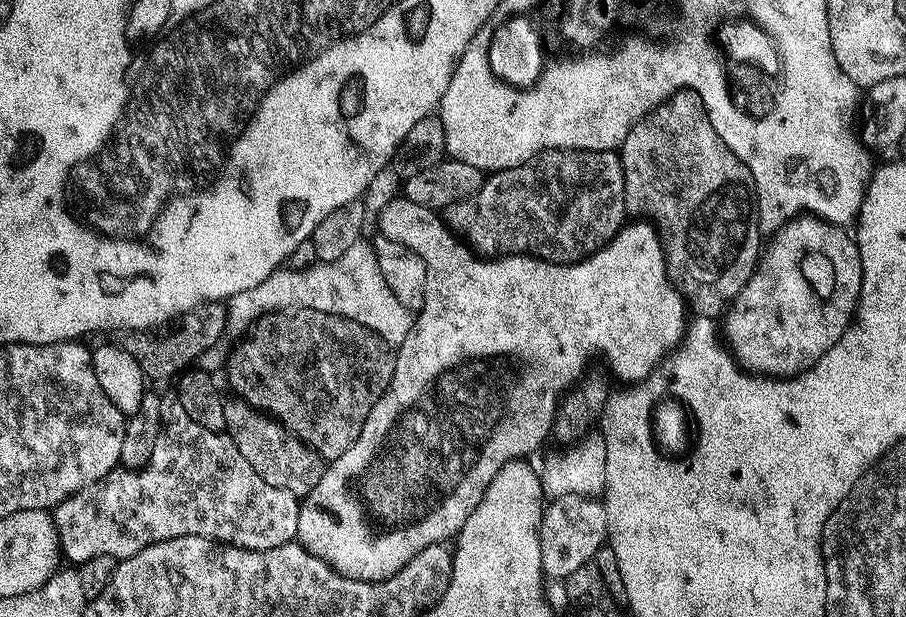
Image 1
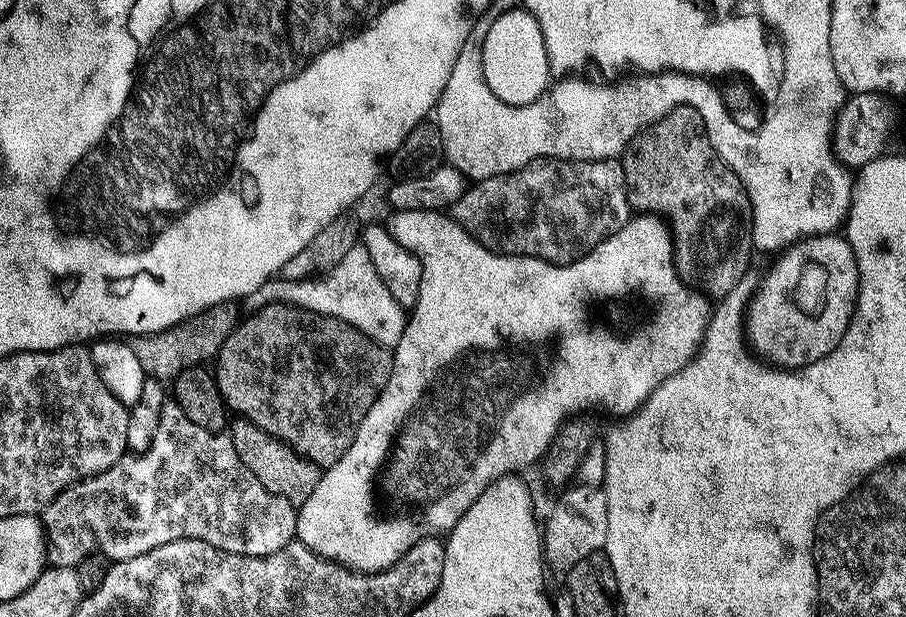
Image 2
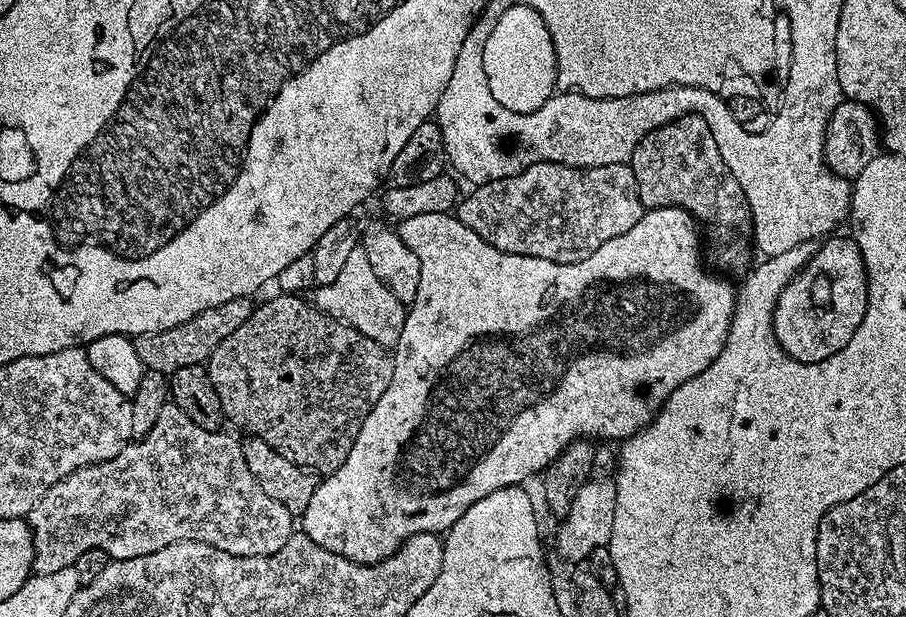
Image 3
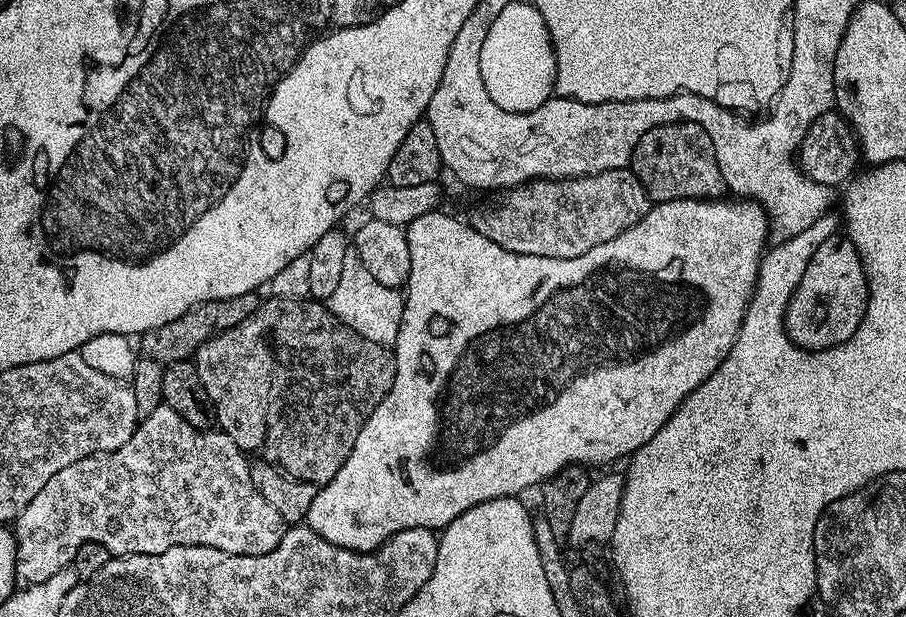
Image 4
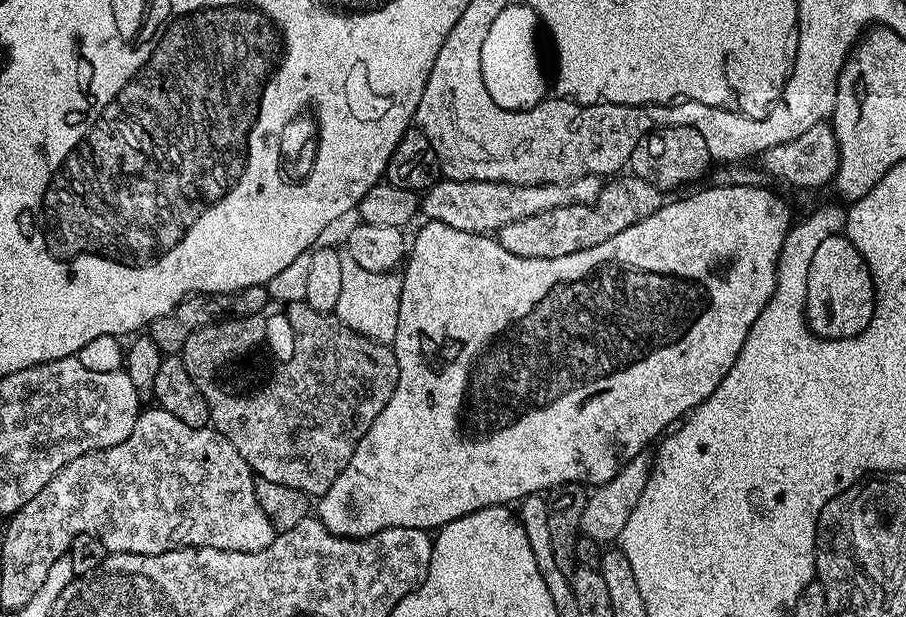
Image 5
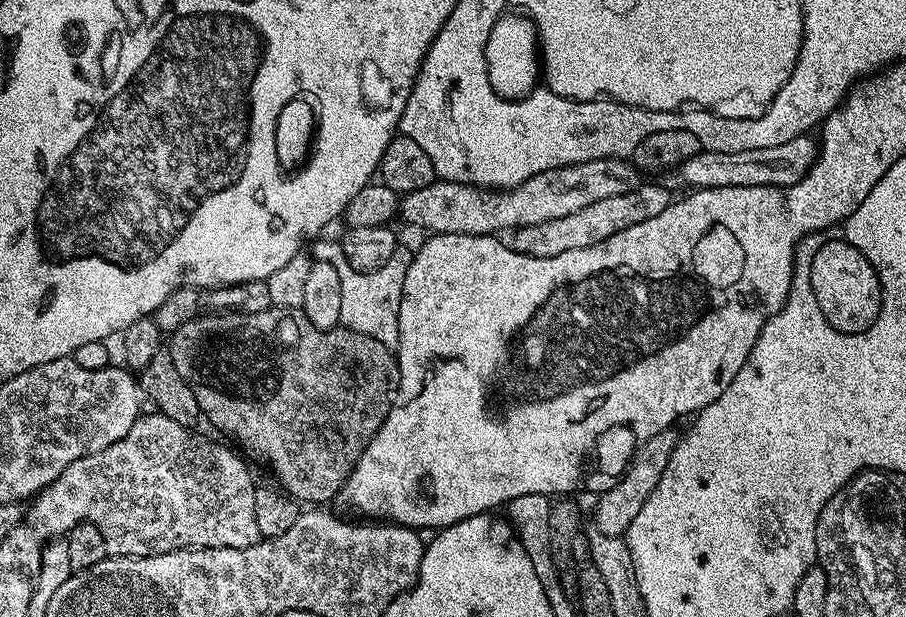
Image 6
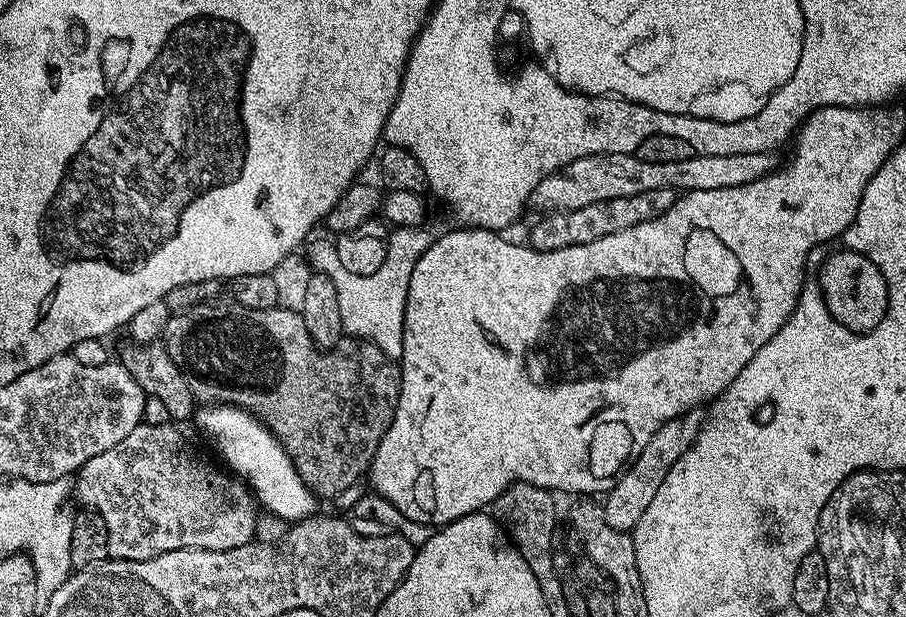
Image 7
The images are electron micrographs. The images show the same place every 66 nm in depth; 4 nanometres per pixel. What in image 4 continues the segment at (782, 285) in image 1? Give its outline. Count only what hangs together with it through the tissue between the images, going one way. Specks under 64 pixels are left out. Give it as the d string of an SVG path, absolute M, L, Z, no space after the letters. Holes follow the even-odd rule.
M840 234L840 236L832 236L829 238L829 240L822 241L821 244L817 246L816 253L814 253L813 256L809 258L808 265L803 265L802 271L800 273L800 279L795 285L794 291L791 293L791 295L789 295L788 308L784 311L784 331L786 335L788 335L788 337L790 337L797 346L799 346L799 348L804 348L807 350L807 352L821 352L827 348L833 348L839 344L844 344L852 337L852 335L855 334L855 332L858 330L858 326L862 322L864 311L866 310L867 305L868 279L864 273L864 267L860 261L858 250L854 245L852 245L852 242L848 239L847 235Z

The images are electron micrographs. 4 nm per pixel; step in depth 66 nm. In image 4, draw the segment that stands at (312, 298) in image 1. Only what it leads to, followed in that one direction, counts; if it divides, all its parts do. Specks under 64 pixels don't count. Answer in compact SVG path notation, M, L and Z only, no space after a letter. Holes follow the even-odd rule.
M349 254L346 258L346 266L342 266L342 279L327 300L326 307L343 324L350 326L350 330L362 334L362 338L370 338L370 342L378 342L383 348L395 345L404 309L401 289L382 286L382 282L377 282L370 275L370 270L362 266L356 255Z

